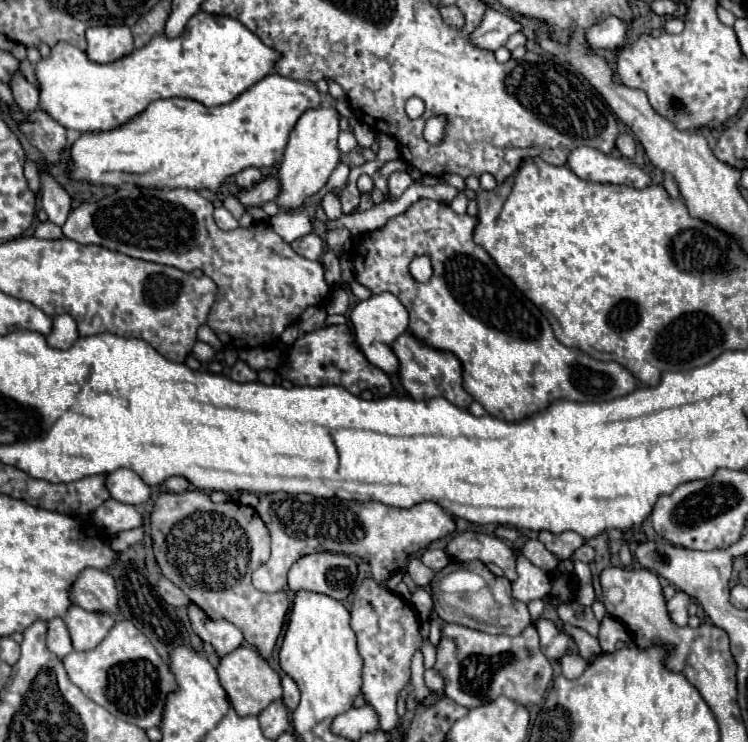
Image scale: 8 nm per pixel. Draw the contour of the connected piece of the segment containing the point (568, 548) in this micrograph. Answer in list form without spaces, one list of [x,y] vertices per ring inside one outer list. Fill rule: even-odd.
[[[540,531],[540,537],[538,537],[548,551],[552,551],[558,559],[568,559],[582,543],[584,539],[574,533],[574,531],[564,531],[564,533],[550,533],[550,531]]]

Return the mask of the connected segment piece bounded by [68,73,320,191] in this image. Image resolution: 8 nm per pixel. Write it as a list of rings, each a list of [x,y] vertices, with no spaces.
[[[268,73],[264,79],[248,87],[242,95],[238,95],[234,101],[218,107],[206,107],[200,101],[192,99],[158,99],[152,101],[142,113],[126,121],[124,125],[110,129],[110,131],[98,131],[98,133],[82,133],[72,145],[70,145],[70,169],[68,177],[74,181],[86,181],[92,171],[122,171],[122,173],[158,173],[158,187],[188,187],[188,189],[210,189],[220,191],[222,183],[230,177],[240,173],[248,167],[272,167],[278,163],[284,155],[288,135],[300,115],[306,109],[318,107],[320,95],[318,89],[308,81],[294,81],[288,77],[282,77],[278,73]]]

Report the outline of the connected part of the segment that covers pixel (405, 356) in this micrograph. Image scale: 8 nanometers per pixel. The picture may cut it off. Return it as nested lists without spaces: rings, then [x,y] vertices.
[[[402,333],[394,343],[392,351],[398,357],[398,377],[402,387],[410,393],[412,399],[432,399],[432,397],[446,397],[450,403],[456,403],[456,407],[468,409],[474,401],[462,387],[462,365],[452,353],[436,351],[432,347],[426,347],[424,343],[418,343],[410,333]]]

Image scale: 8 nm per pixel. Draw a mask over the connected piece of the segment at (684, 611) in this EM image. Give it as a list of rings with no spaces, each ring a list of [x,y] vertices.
[[[678,591],[670,601],[668,601],[668,613],[670,613],[670,619],[684,627],[688,623],[688,605],[690,605],[690,595],[684,593],[684,591]]]

